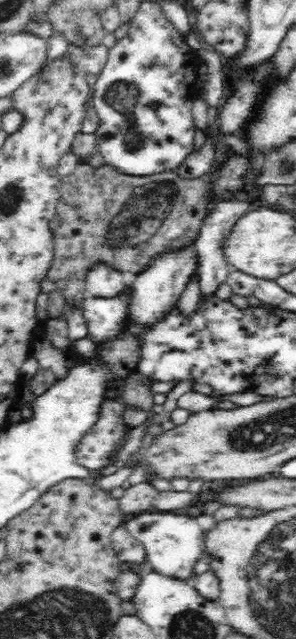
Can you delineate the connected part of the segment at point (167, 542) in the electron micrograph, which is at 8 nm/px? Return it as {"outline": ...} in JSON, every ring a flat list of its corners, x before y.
{"outline":[[143,513,139,517,129,517,124,523,126,532,144,545,147,561,161,574,191,581,195,571,191,569,195,561,202,557,203,531,197,527,197,521,185,515,173,513]]}

